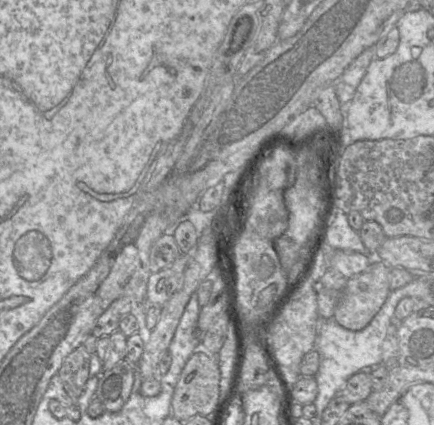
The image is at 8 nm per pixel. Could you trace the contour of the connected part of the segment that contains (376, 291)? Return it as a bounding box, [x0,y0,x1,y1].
[334,255,391,330]

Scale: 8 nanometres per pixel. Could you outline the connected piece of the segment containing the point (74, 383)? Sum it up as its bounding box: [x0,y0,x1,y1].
[57,345,90,406]

